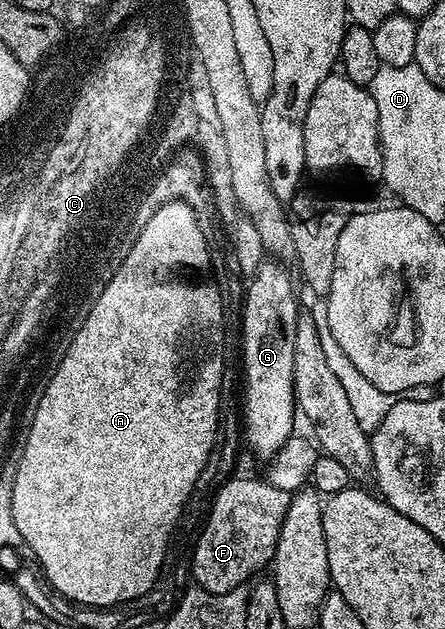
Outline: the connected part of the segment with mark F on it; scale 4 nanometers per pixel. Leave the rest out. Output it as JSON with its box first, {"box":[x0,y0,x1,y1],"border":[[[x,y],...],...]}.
{"box":[189,477,292,595],"border":[[[232,477],[210,500],[211,512],[208,513],[207,520],[203,523],[203,532],[191,551],[189,575],[211,595],[242,588],[248,580],[258,576],[258,571],[262,567],[264,570],[275,555],[281,521],[285,521],[292,492],[282,491],[262,478],[259,479]]]}

